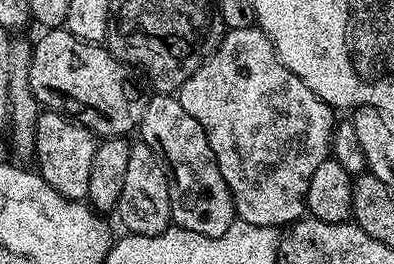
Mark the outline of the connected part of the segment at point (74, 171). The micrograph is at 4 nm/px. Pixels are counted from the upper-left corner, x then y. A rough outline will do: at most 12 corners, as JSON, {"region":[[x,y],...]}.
{"region":[[60,113],[36,120],[35,168],[69,201],[90,191],[97,138]]}

